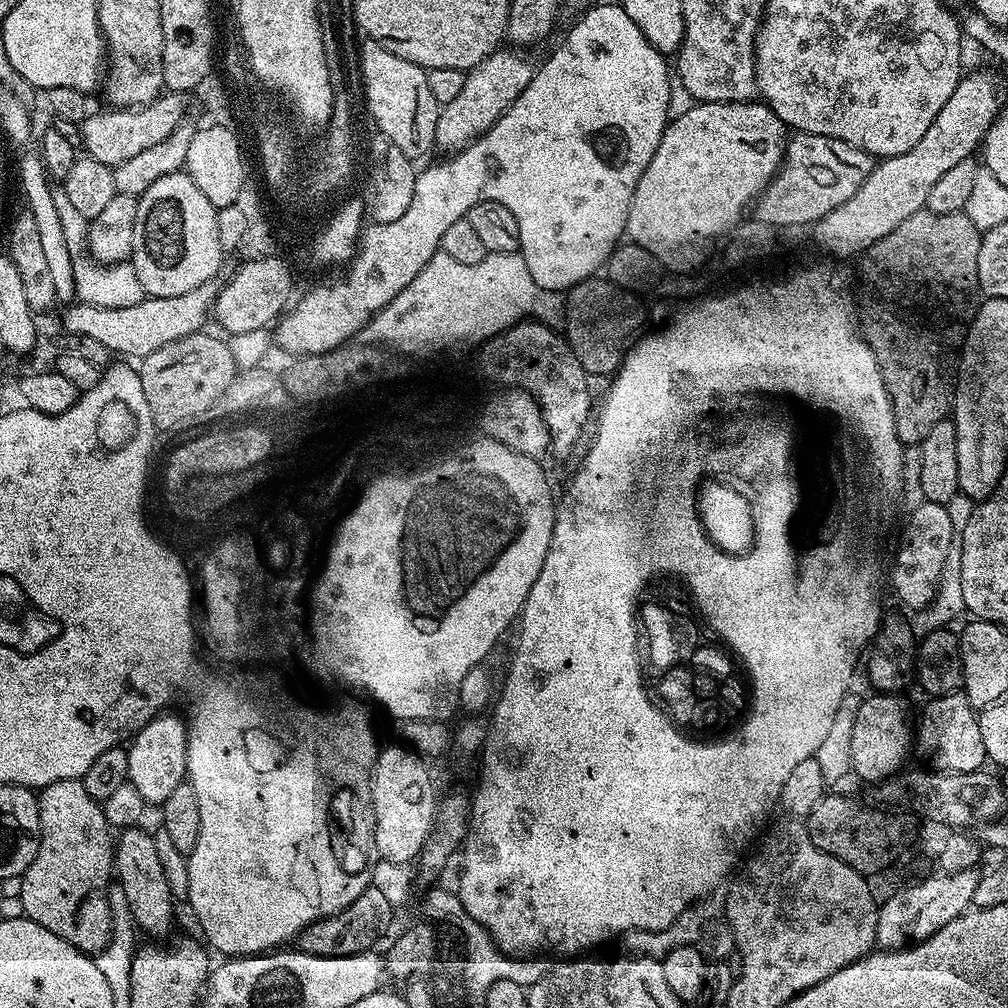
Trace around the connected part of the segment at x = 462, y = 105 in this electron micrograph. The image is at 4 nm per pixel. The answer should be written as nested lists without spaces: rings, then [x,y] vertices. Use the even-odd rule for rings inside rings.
[[[497,50],[491,52],[482,62],[478,62],[473,68],[467,69],[464,81],[462,82],[462,90],[450,102],[442,105],[438,114],[438,126],[436,127],[435,147],[445,148],[445,153],[451,154],[462,149],[468,143],[471,143],[477,136],[485,132],[492,123],[499,118],[518,98],[518,94],[522,94],[522,90],[532,80],[534,64],[531,64],[524,56],[519,56],[519,51],[508,50],[512,52],[504,52],[505,50]]]

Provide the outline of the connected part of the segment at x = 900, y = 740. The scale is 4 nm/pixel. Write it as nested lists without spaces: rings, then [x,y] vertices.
[[[872,694],[864,698],[854,716],[853,730],[850,737],[851,775],[860,780],[876,780],[883,782],[890,776],[896,775],[905,767],[904,759],[914,748],[914,716],[908,713],[908,704],[900,694]]]

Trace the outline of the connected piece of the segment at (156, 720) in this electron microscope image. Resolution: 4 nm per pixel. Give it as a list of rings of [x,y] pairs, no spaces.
[[[157,714],[147,720],[131,737],[128,749],[128,779],[134,790],[144,799],[145,805],[162,806],[178,786],[185,783],[188,767],[187,737],[188,730],[183,719],[176,716]]]

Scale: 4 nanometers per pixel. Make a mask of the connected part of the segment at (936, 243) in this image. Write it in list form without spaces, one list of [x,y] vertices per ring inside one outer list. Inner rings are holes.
[[[922,211],[918,214],[910,214],[906,222],[901,222],[886,238],[874,242],[859,257],[860,272],[864,275],[864,280],[868,283],[868,296],[876,300],[873,304],[868,304],[864,308],[864,313],[859,313],[858,324],[862,329],[862,335],[865,342],[868,343],[868,349],[876,356],[876,366],[880,370],[880,377],[885,386],[885,392],[888,395],[889,402],[892,404],[892,414],[894,426],[896,427],[896,437],[900,443],[905,446],[918,446],[930,434],[938,422],[949,419],[954,403],[954,373],[958,368],[958,357],[962,351],[962,345],[967,337],[968,330],[972,326],[972,319],[976,317],[976,311],[979,310],[982,303],[982,293],[978,280],[978,252],[982,230],[970,222],[968,213],[951,212],[950,214],[938,214],[937,212]]]

